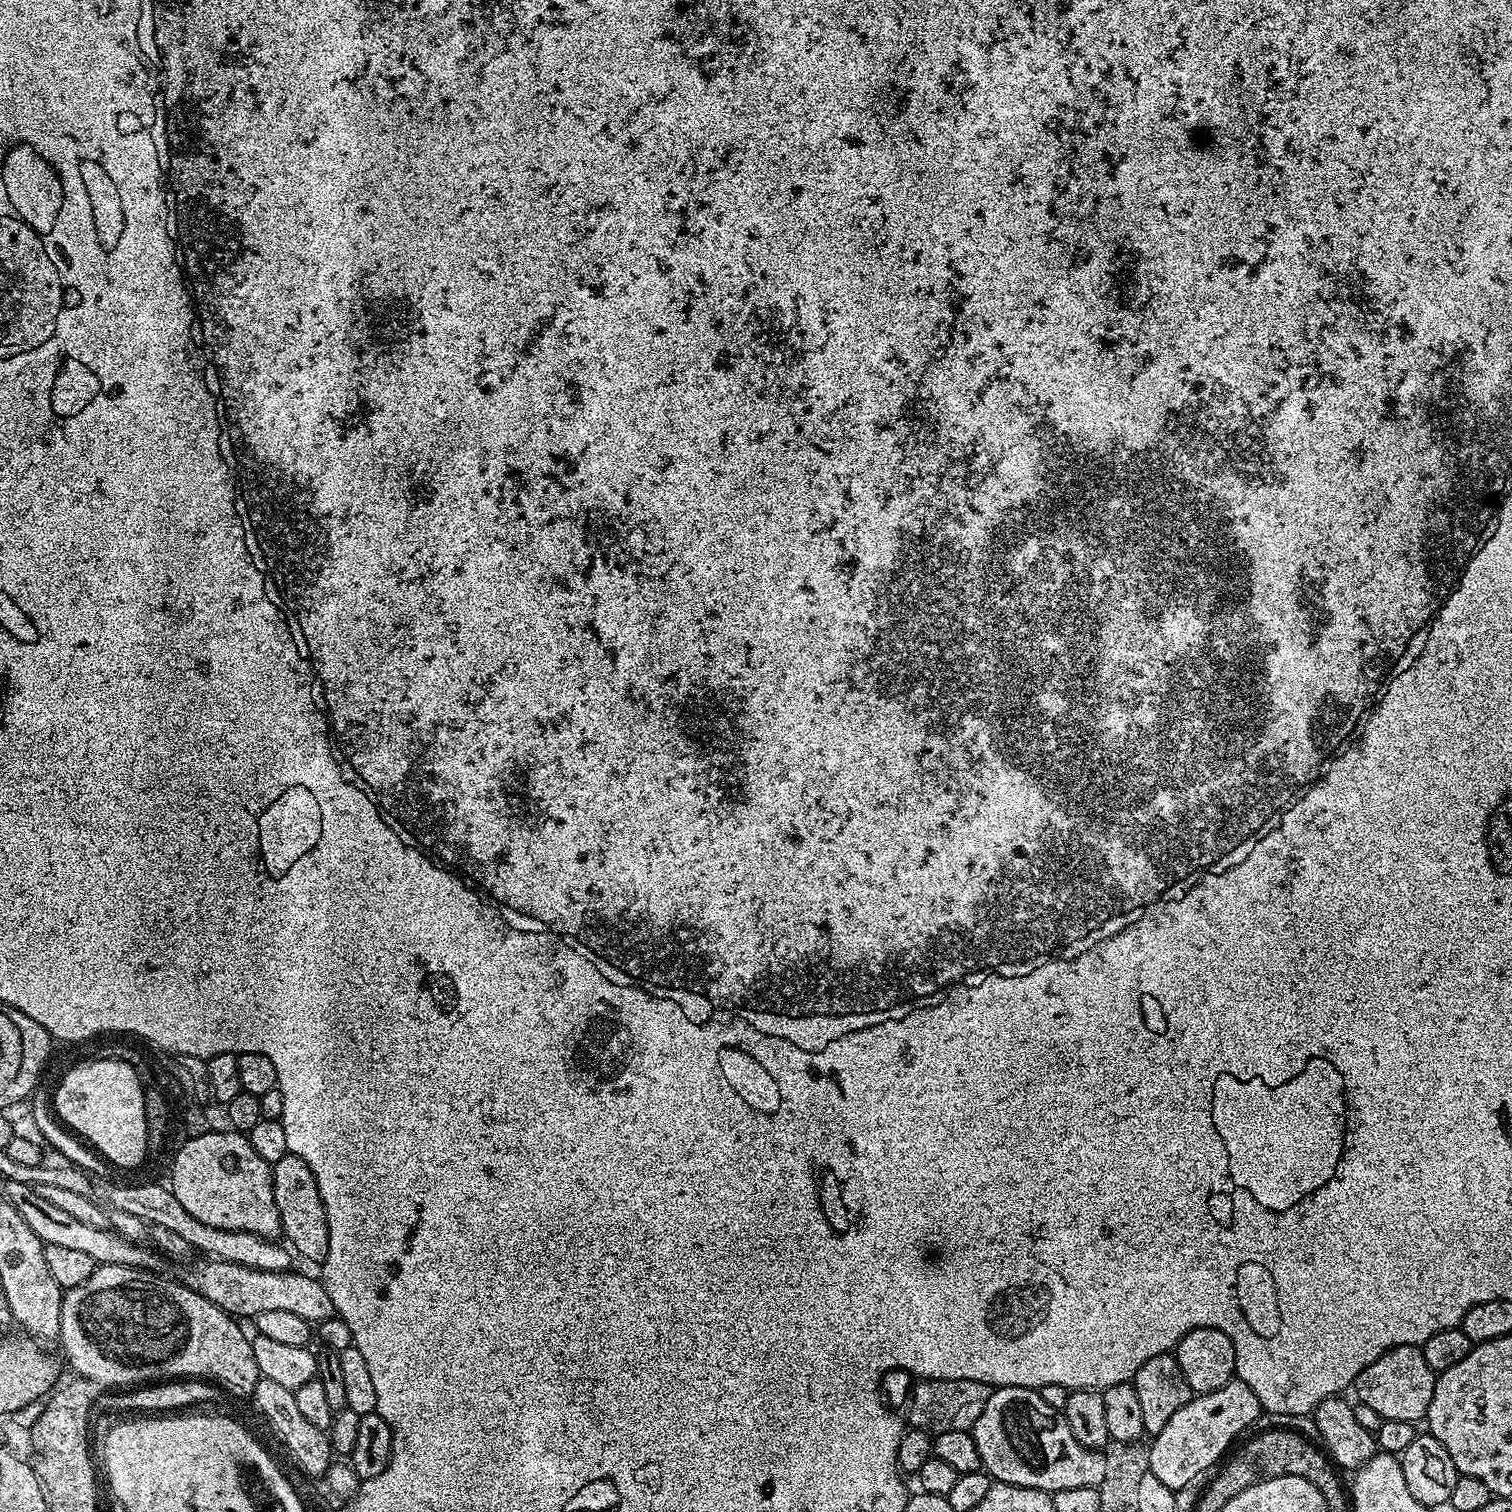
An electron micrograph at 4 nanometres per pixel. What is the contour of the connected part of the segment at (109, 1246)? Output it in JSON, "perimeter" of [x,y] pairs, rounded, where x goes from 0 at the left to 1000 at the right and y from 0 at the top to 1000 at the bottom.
{"perimeter":[[[5,781],[1,786],[2,790],[5,791],[5,794],[17,806],[17,811],[25,816],[25,819],[30,823],[42,824],[46,827],[52,827],[54,829],[60,829],[60,832],[63,833],[64,837],[67,836],[83,836],[85,839],[95,840],[101,839],[104,832],[103,827],[97,828],[97,825],[92,822],[87,822],[81,818],[79,815],[72,813],[69,811],[57,810],[52,808],[52,806],[46,806],[46,803],[42,802],[39,798],[35,798],[34,795],[30,795],[30,792],[25,792],[23,785],[21,783],[15,782]]]}

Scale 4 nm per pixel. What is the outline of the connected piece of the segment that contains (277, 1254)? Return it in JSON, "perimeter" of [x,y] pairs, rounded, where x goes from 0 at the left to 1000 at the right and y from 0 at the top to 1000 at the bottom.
{"perimeter":[[[71,783],[69,786],[69,791],[71,793],[71,799],[77,799],[89,803],[89,805],[97,808],[99,810],[110,811],[110,813],[123,819],[126,824],[136,831],[155,835],[168,840],[190,841],[194,837],[192,827],[190,825],[188,826],[184,824],[185,822],[175,820],[173,817],[168,817],[165,815],[144,813],[136,811],[135,808],[131,808],[128,803],[123,803],[123,800],[120,800],[120,795],[118,795],[113,785],[108,784],[108,786],[106,783]]]}

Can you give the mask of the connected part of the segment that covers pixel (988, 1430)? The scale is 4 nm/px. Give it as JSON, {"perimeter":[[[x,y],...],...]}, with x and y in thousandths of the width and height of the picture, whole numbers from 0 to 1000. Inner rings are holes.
{"perimeter":[[[659,917],[642,946],[647,958],[648,970],[658,981],[695,988],[713,983],[727,984],[729,978],[731,978],[731,961],[716,956],[716,954],[710,951],[704,935],[698,934],[697,930],[692,930],[686,919]]]}

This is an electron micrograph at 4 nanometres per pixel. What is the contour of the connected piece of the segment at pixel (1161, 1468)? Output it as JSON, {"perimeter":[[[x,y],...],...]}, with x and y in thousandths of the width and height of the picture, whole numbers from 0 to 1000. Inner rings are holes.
{"perimeter":[[[819,911],[808,917],[808,919],[789,923],[788,926],[784,927],[782,933],[778,933],[774,940],[761,950],[762,955],[759,956],[759,972],[766,978],[766,980],[776,985],[784,983],[787,978],[796,976],[798,971],[804,972],[833,937],[835,937],[835,932],[829,919]]]}

